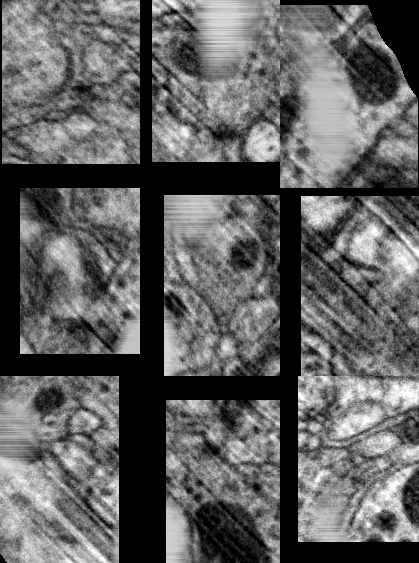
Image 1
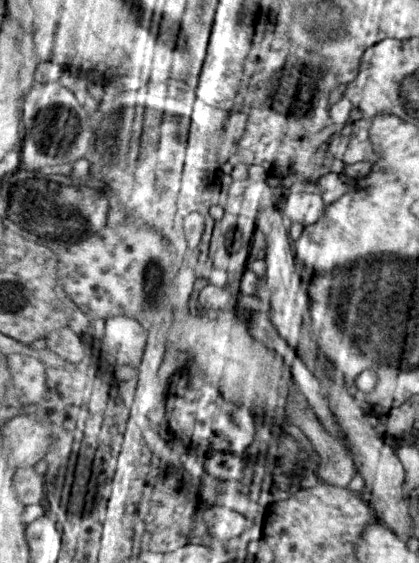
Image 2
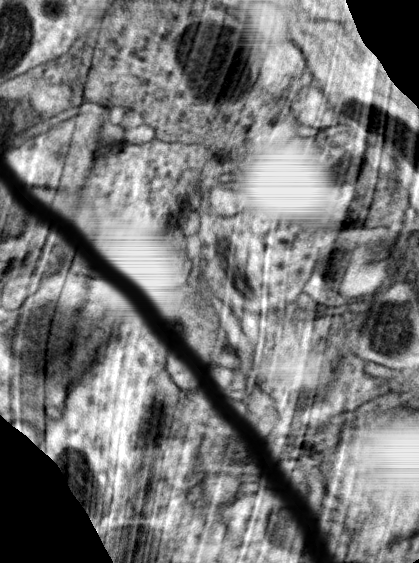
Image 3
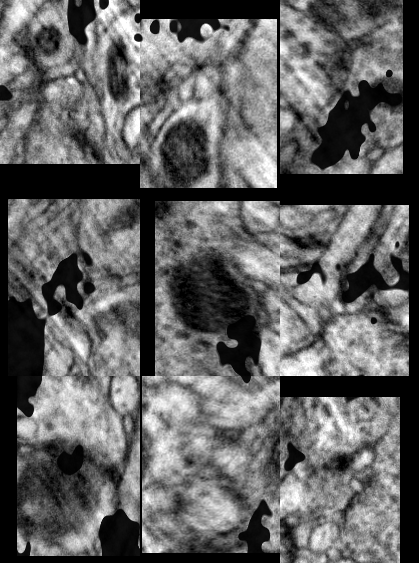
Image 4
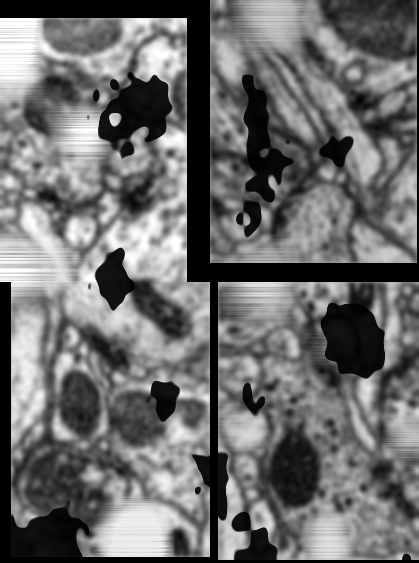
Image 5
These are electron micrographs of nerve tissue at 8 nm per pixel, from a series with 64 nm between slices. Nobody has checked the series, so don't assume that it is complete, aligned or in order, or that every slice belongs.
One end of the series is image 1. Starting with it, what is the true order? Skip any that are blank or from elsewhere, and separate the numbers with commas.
1, 3, 4, 5, 2

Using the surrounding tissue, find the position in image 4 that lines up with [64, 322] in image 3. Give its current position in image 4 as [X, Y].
[69, 501]

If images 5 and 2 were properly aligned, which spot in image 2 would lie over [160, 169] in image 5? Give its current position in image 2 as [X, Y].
[383, 158]

